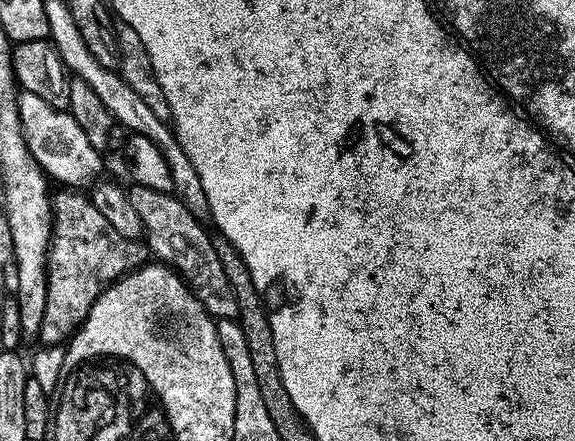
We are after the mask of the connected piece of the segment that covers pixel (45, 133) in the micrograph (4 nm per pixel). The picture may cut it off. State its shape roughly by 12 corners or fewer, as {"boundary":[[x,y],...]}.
{"boundary":[[23,93],[27,146],[52,182],[83,191],[104,154],[70,112]]}

